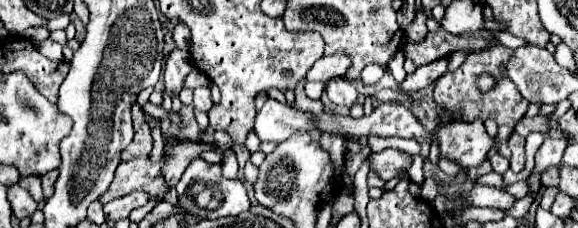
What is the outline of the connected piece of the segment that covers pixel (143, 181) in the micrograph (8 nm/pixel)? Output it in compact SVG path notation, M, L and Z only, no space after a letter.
M164 154L158 162L152 162L150 156L132 158L128 162L122 162L116 168L116 176L114 176L108 192L104 192L100 196L100 202L106 204L106 202L110 202L114 198L122 198L124 194L134 192L134 190L146 190L148 198L156 198L160 202L170 188L164 180L162 164L164 164Z

